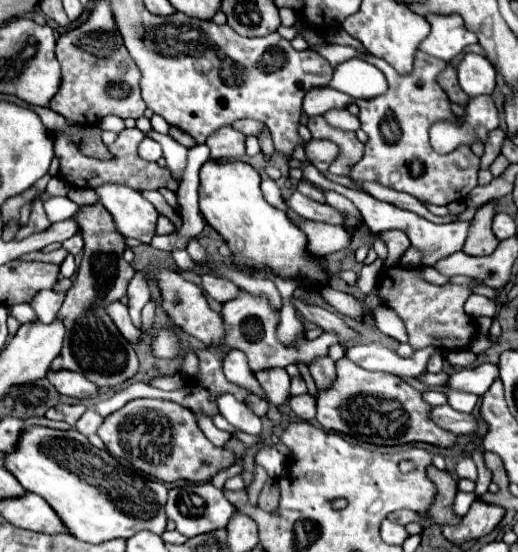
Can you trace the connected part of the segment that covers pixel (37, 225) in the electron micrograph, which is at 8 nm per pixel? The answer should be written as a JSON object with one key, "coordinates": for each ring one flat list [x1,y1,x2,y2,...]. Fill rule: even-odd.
{"coordinates":[[36,198,34,202,32,202,32,214,30,214,30,220,28,220,28,224,26,226,22,226,20,228,20,232,16,232,16,240,22,240,22,238,28,238,28,236,32,236,32,234,36,234,36,232,42,232,42,230,46,230,50,226,50,222,48,222,48,218,46,218,46,214,44,214,44,208,42,208,42,200,40,198]]}

